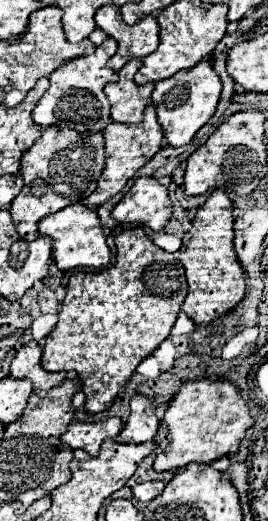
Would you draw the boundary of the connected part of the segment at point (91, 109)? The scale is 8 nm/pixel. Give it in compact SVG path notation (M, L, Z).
M107 38L97 50L89 56L73 58L57 68L49 80L49 88L43 98L33 108L33 122L47 128L47 126L67 126L77 132L99 132L105 128L109 118L109 100L103 92L105 84L117 80L117 74L107 66L107 60L117 52L117 40Z

